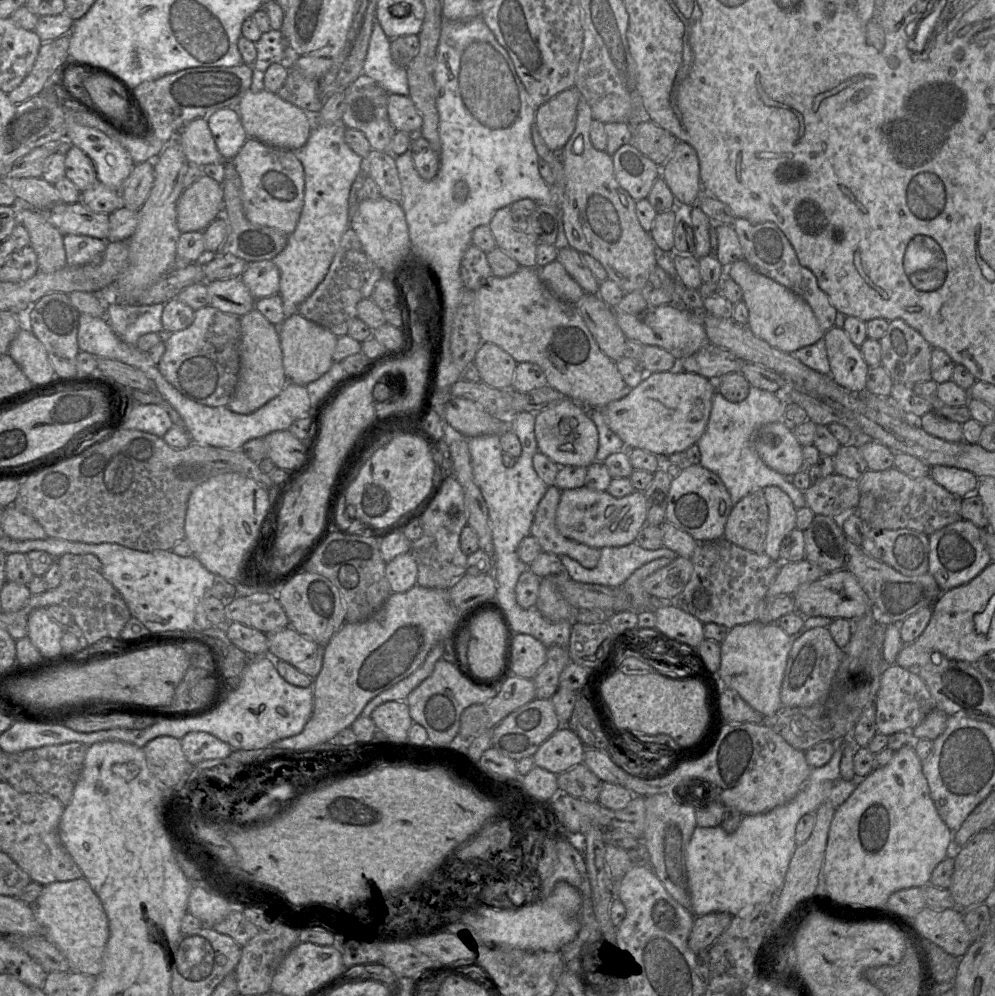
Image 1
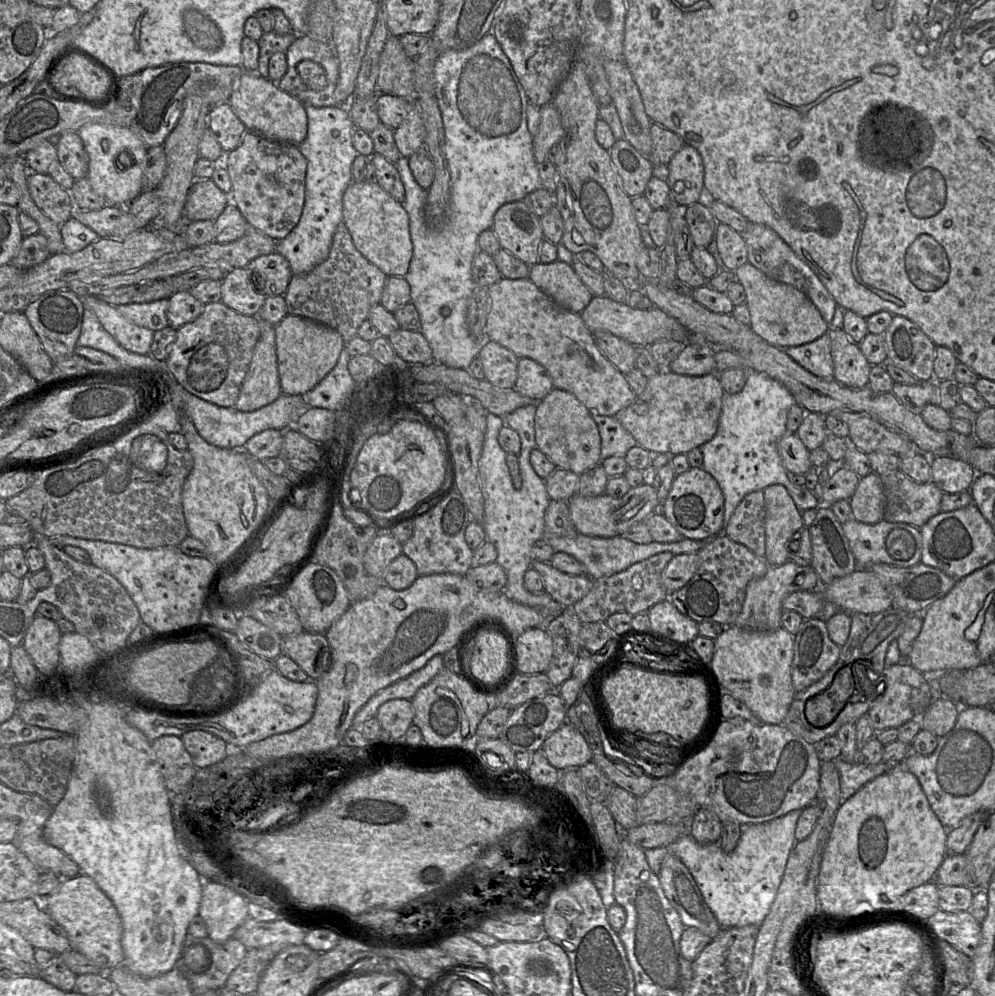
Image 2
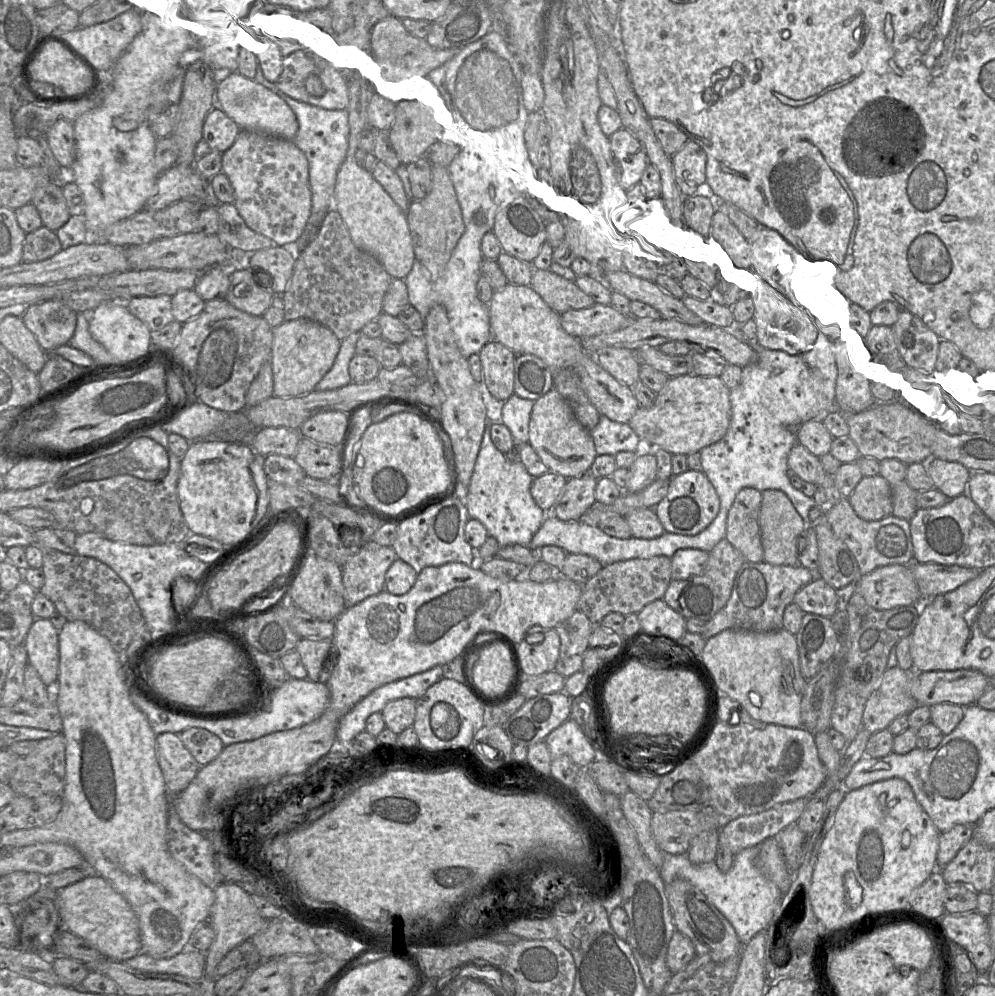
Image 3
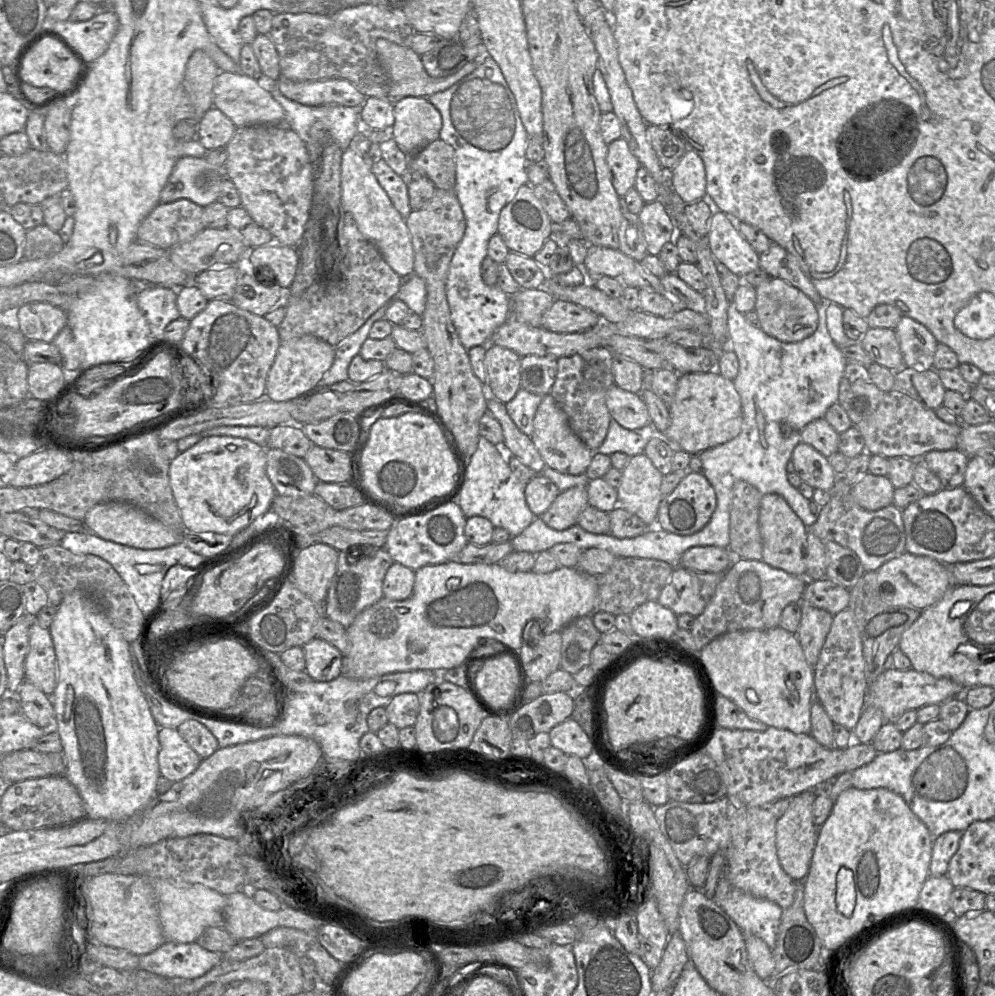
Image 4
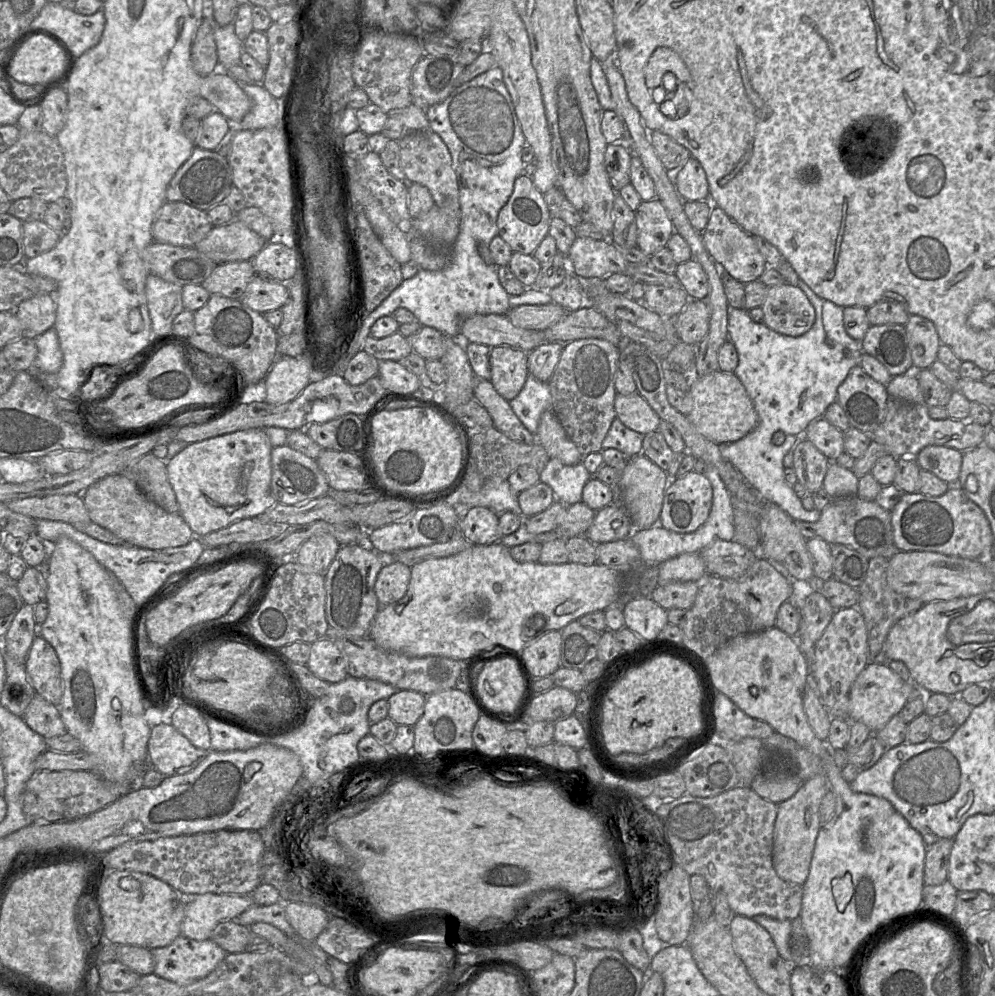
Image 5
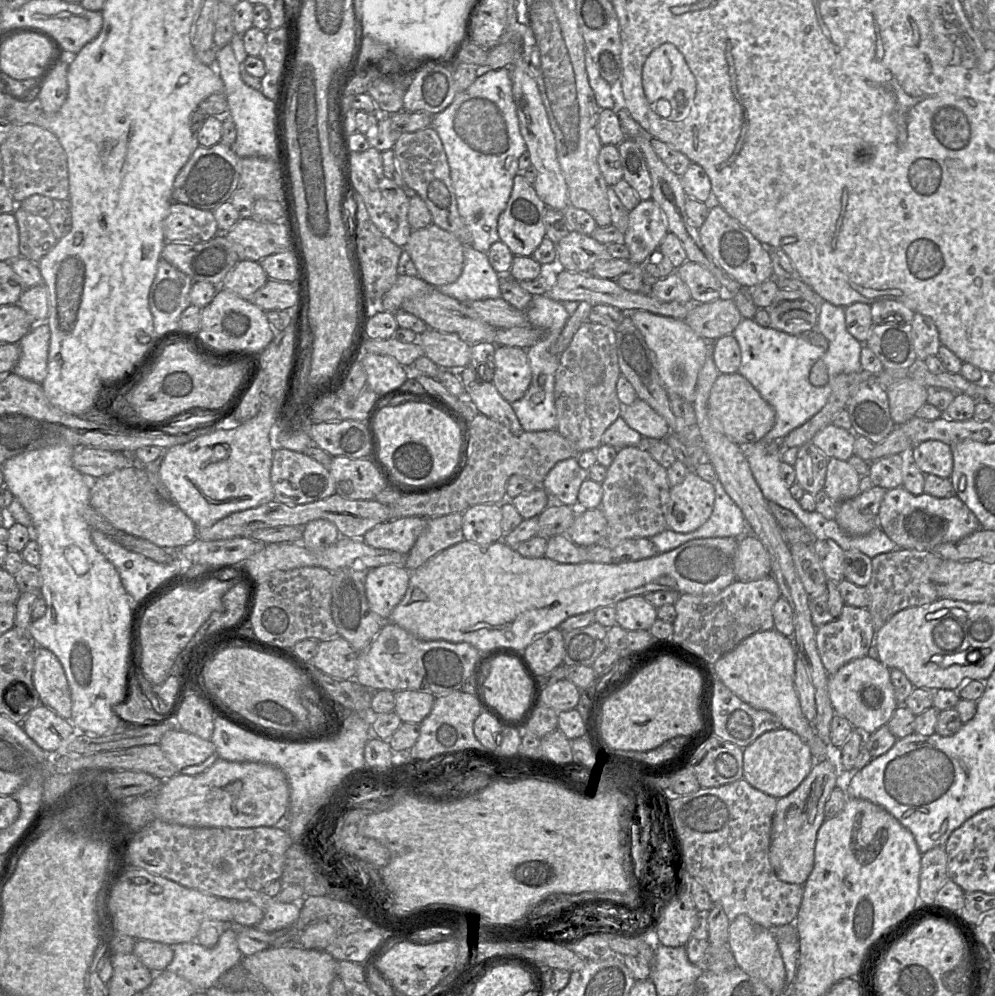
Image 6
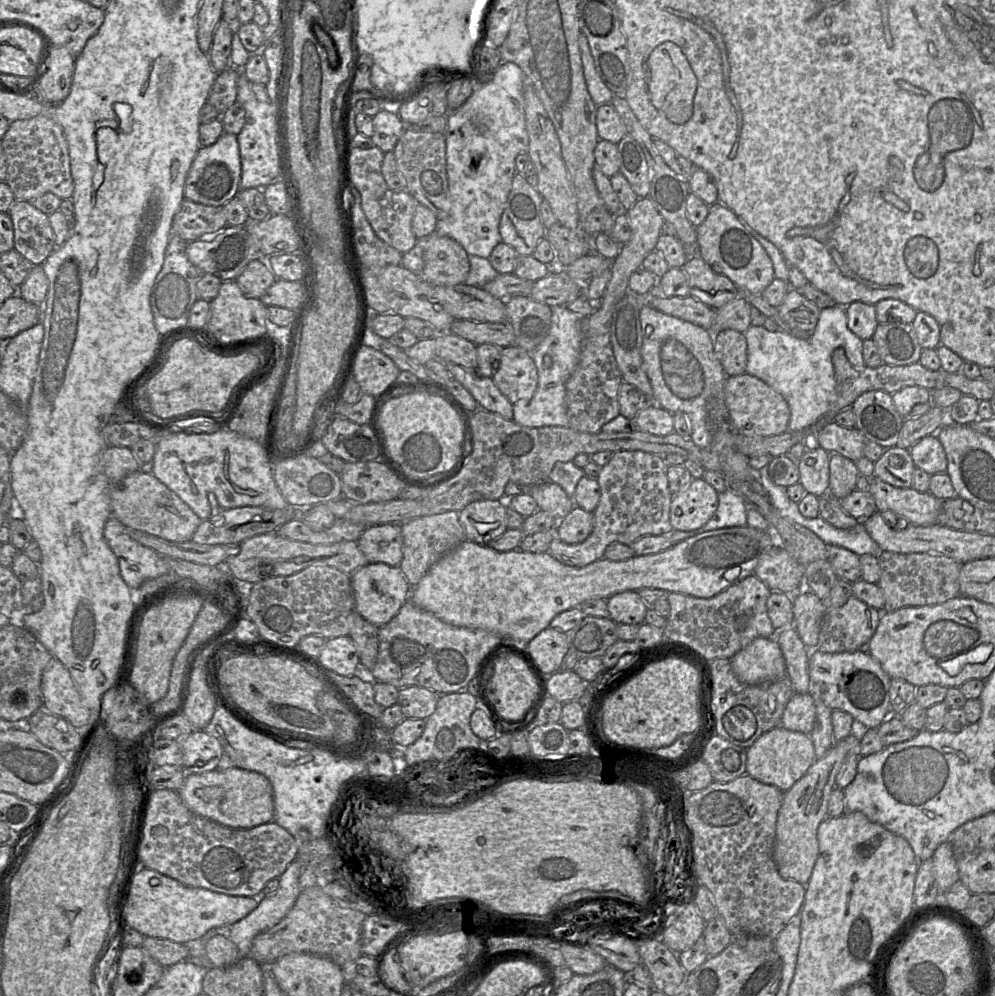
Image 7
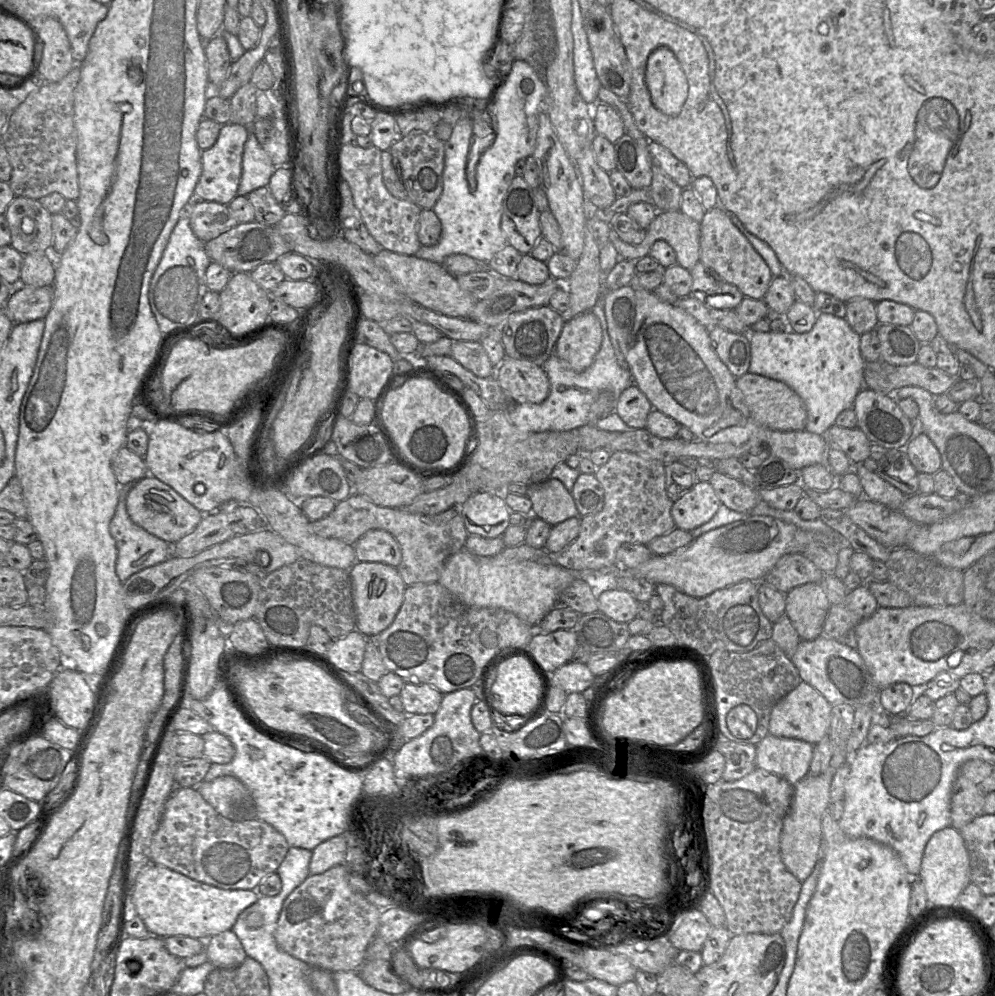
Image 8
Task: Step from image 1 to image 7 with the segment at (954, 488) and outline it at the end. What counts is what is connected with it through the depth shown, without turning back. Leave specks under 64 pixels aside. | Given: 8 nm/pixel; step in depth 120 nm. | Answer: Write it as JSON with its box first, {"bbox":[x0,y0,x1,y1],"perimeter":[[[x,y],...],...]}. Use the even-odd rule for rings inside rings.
{"bbox":[909,435,947,475],"perimeter":[[[937,435],[923,437],[909,449],[909,452],[915,466],[926,473],[933,475],[947,471],[947,457]]]}

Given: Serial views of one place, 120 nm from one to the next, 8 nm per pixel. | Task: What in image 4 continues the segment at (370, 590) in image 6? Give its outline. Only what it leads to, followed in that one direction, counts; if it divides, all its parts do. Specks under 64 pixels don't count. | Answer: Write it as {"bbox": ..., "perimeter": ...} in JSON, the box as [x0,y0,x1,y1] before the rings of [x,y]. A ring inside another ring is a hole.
{"bbox":[382,562,415,600],"perimeter":[[[399,562],[388,568],[382,583],[383,597],[389,600],[405,600],[413,593],[415,571]]]}

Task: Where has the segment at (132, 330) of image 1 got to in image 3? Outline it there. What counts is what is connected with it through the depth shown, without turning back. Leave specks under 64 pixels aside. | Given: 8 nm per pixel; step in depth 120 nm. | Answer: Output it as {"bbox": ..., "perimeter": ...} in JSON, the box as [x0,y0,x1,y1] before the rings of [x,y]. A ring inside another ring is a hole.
{"bbox":[126,296,175,332],"perimeter":[[[171,296],[134,297],[126,302],[131,314],[141,320],[150,332],[157,332],[175,321],[172,314]]]}

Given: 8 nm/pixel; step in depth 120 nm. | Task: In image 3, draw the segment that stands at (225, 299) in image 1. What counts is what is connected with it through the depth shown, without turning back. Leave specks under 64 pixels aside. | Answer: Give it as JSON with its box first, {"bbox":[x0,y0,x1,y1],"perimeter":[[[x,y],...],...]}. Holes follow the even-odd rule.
{"bbox":[225,269,273,316],"perimeter":[[[229,269],[229,277],[225,299],[238,310],[262,316],[270,307],[273,295],[256,284],[250,269]]]}

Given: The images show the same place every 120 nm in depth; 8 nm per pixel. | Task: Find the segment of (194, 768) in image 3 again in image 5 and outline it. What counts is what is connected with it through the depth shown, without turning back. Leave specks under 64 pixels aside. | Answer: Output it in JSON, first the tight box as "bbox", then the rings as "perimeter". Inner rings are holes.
{"bbox":[147,724,209,777],"perimeter":[[[170,724],[151,728],[147,749],[148,767],[156,769],[165,777],[190,772],[209,753],[195,747]]]}

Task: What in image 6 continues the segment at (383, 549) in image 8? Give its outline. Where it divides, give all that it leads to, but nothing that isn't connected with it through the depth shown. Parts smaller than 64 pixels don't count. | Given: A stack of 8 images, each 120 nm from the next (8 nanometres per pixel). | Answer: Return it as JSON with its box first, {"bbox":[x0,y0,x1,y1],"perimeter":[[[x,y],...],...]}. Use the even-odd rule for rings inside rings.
{"bbox":[363,516,428,554],"perimeter":[[[419,516],[391,519],[367,531],[363,540],[375,548],[408,554],[418,536],[427,527],[428,519]]]}

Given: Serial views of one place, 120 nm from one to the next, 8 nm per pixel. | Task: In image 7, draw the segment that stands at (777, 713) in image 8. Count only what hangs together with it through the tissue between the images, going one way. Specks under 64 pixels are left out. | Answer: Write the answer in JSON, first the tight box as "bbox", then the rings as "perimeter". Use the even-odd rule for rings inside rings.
{"bbox":[780,693,816,735],"perimeter":[[[795,693],[788,702],[780,726],[810,735],[816,720],[816,706],[812,693]]]}

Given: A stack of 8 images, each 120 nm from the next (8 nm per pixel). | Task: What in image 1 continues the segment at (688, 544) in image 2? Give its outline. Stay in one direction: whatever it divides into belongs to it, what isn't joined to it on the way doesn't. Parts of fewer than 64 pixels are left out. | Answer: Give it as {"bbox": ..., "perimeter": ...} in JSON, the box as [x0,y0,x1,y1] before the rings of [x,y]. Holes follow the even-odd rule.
{"bbox":[558,541,677,586],"perimeter":[[[635,541],[621,547],[603,547],[600,549],[600,560],[595,568],[583,567],[578,561],[566,555],[558,555],[564,566],[565,573],[573,580],[604,586],[620,586],[638,568],[662,557],[675,559],[677,554],[662,547],[647,550]]]}

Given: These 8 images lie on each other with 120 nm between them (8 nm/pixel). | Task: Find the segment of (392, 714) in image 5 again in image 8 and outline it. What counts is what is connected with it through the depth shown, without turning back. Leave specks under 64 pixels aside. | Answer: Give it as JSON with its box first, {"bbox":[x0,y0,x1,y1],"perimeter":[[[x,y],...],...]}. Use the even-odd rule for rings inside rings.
{"bbox":[400,683,443,714],"perimeter":[[[405,683],[400,697],[406,714],[435,714],[443,694],[429,684]]]}

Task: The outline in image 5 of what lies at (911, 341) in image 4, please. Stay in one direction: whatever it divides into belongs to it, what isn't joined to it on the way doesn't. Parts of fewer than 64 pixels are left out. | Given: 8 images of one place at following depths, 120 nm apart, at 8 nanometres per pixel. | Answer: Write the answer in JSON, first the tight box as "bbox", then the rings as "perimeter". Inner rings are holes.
{"bbox":[904,315,941,370],"perimeter":[[[910,315],[904,325],[911,352],[913,370],[930,368],[941,344],[934,324],[919,315]]]}

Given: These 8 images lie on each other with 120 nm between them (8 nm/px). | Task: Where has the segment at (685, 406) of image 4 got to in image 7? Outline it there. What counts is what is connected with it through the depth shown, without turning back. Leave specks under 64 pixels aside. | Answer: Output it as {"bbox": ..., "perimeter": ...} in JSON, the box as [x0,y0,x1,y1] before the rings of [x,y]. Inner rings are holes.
{"bbox":[724,373,790,436],"perimeter":[[[744,373],[727,378],[724,385],[728,420],[732,429],[746,436],[773,436],[786,432],[790,408],[785,398],[761,379]]]}

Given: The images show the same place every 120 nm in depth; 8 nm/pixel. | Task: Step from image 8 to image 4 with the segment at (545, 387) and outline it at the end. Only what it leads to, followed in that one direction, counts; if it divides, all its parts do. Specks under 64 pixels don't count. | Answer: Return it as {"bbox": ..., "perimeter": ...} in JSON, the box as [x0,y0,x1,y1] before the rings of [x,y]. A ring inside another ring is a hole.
{"bbox":[486,343,521,404],"perimeter":[[[493,343],[486,345],[486,383],[504,404],[512,400],[521,388],[520,360],[521,356],[513,350]]]}

